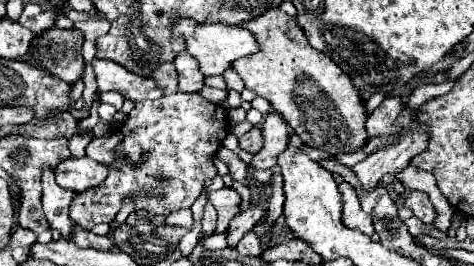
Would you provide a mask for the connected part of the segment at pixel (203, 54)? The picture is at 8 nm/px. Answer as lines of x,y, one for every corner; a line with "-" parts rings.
178,18
174,22
174,34
186,38
186,52
198,60
204,76
220,76
232,66
234,60
250,56
260,50
254,34
240,26
234,28
234,26
224,26
224,24
194,24
190,22
190,18

